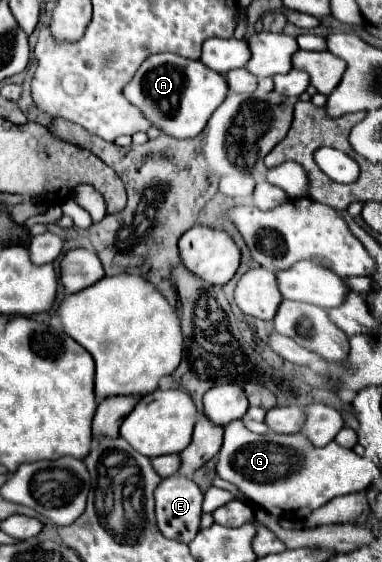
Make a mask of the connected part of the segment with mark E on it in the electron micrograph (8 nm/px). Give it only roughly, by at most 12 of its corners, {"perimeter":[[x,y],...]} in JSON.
{"perimeter":[[187,476],[155,490],[157,526],[189,544],[199,532],[203,492]]}

